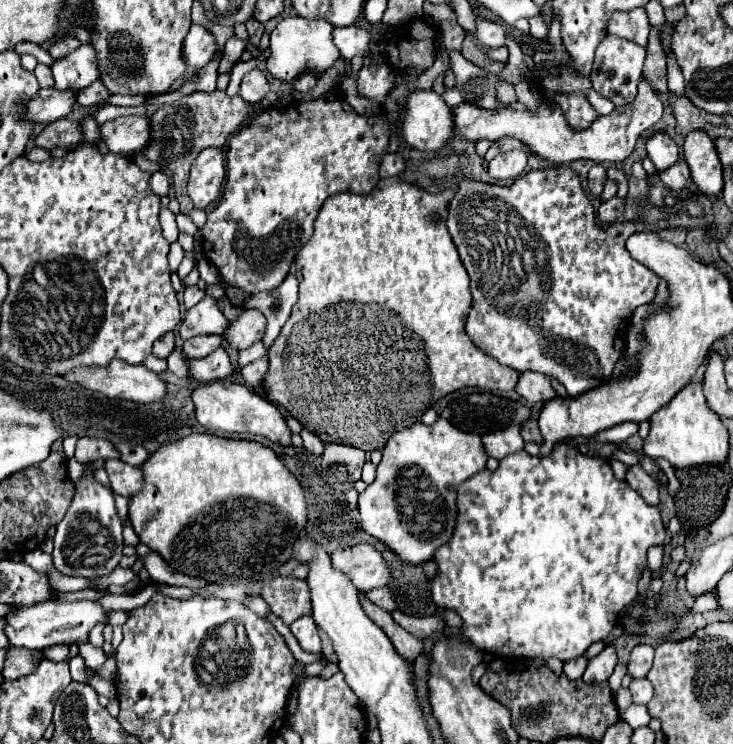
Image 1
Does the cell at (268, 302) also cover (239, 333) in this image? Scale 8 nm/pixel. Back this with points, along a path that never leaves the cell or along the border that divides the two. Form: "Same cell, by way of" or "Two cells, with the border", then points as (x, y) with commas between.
Two cells, with the border (244, 309), (256, 308), (260, 311), (263, 311), (263, 314), (266, 316), (267, 327), (264, 338), (262, 340)

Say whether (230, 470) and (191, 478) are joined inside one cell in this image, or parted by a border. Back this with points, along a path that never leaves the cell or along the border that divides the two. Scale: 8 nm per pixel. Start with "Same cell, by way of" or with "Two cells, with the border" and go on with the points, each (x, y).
Same cell, by way of (213, 472)

